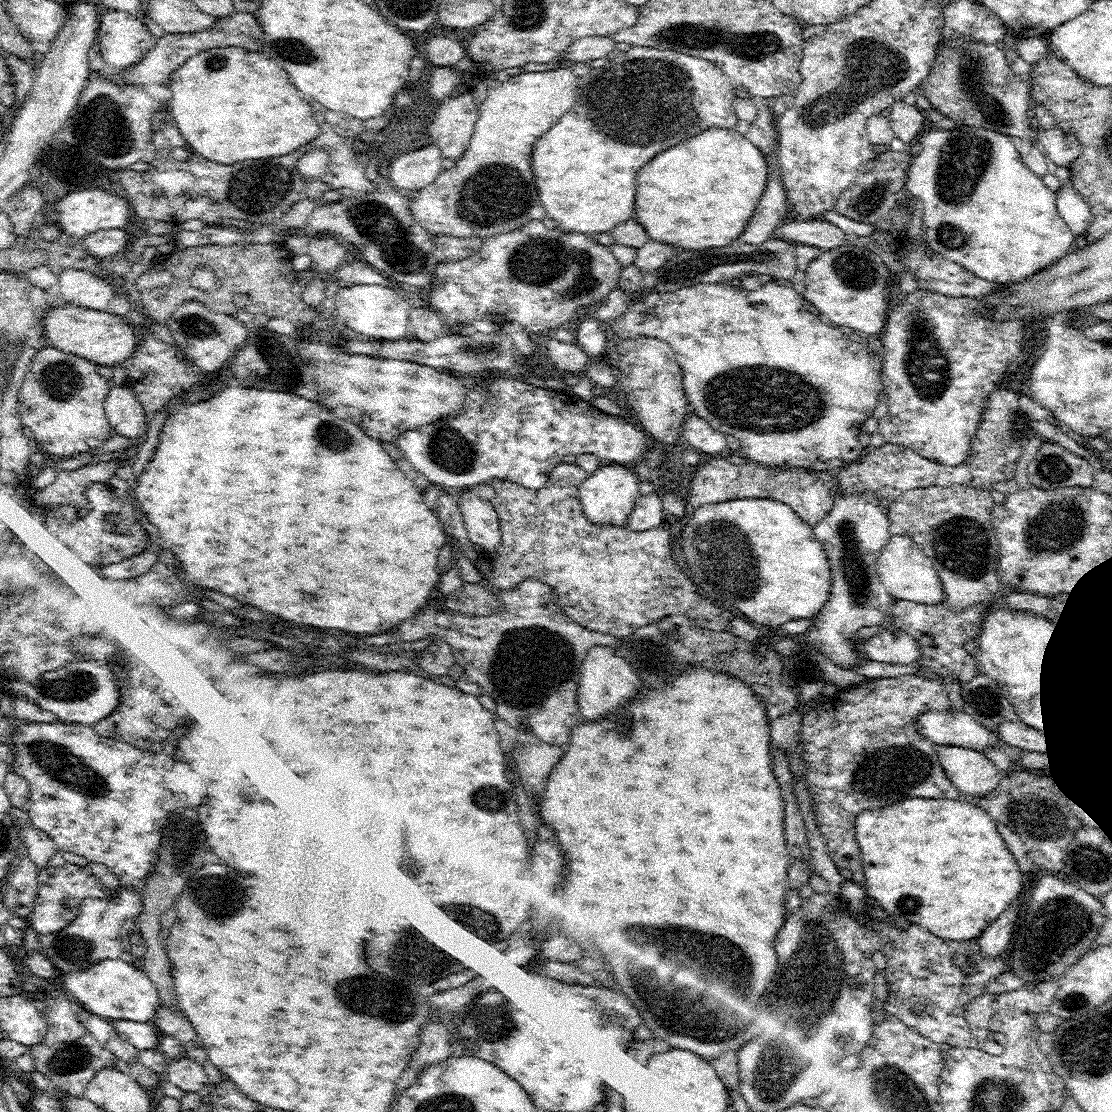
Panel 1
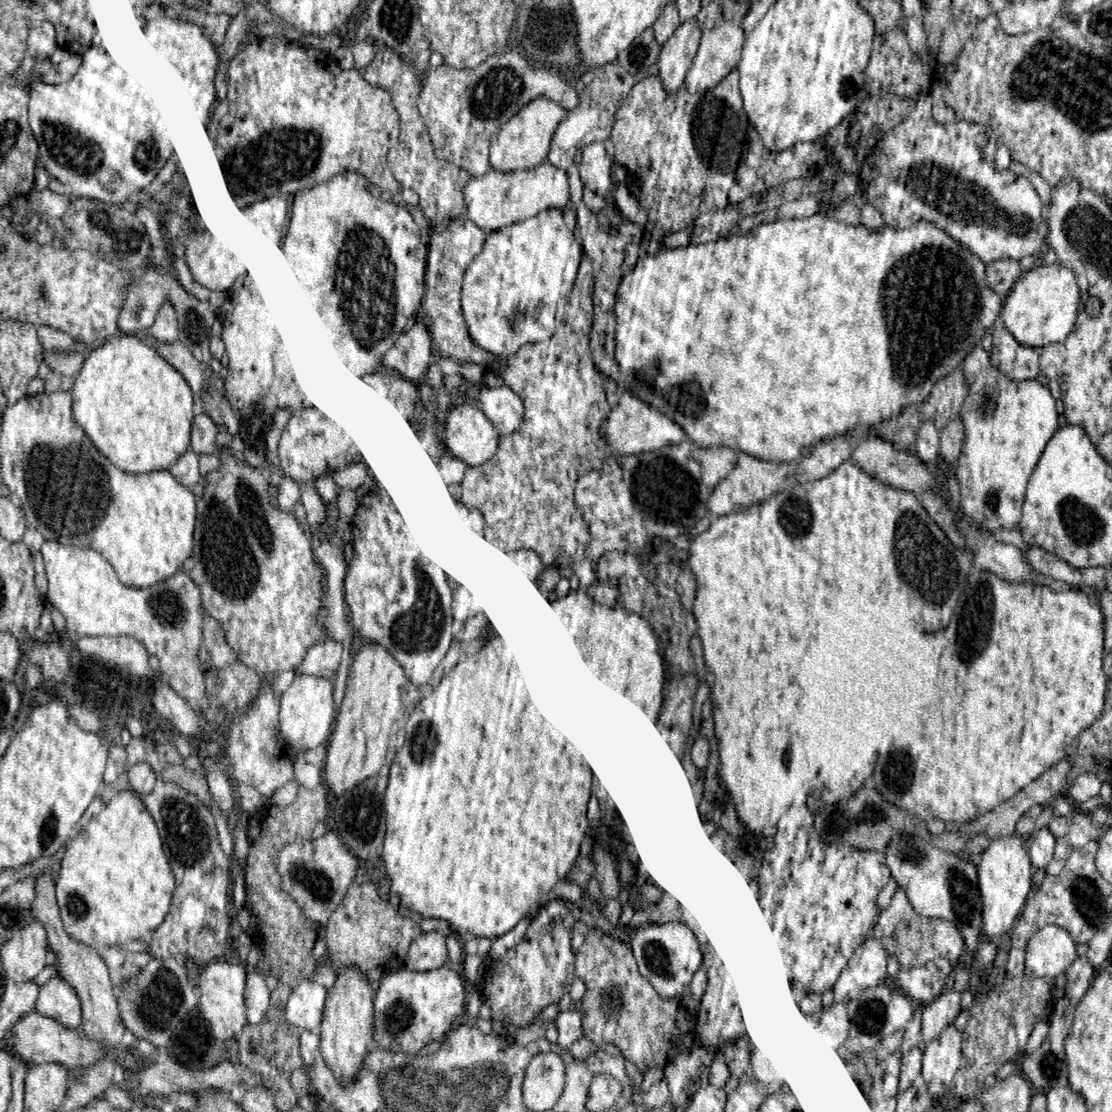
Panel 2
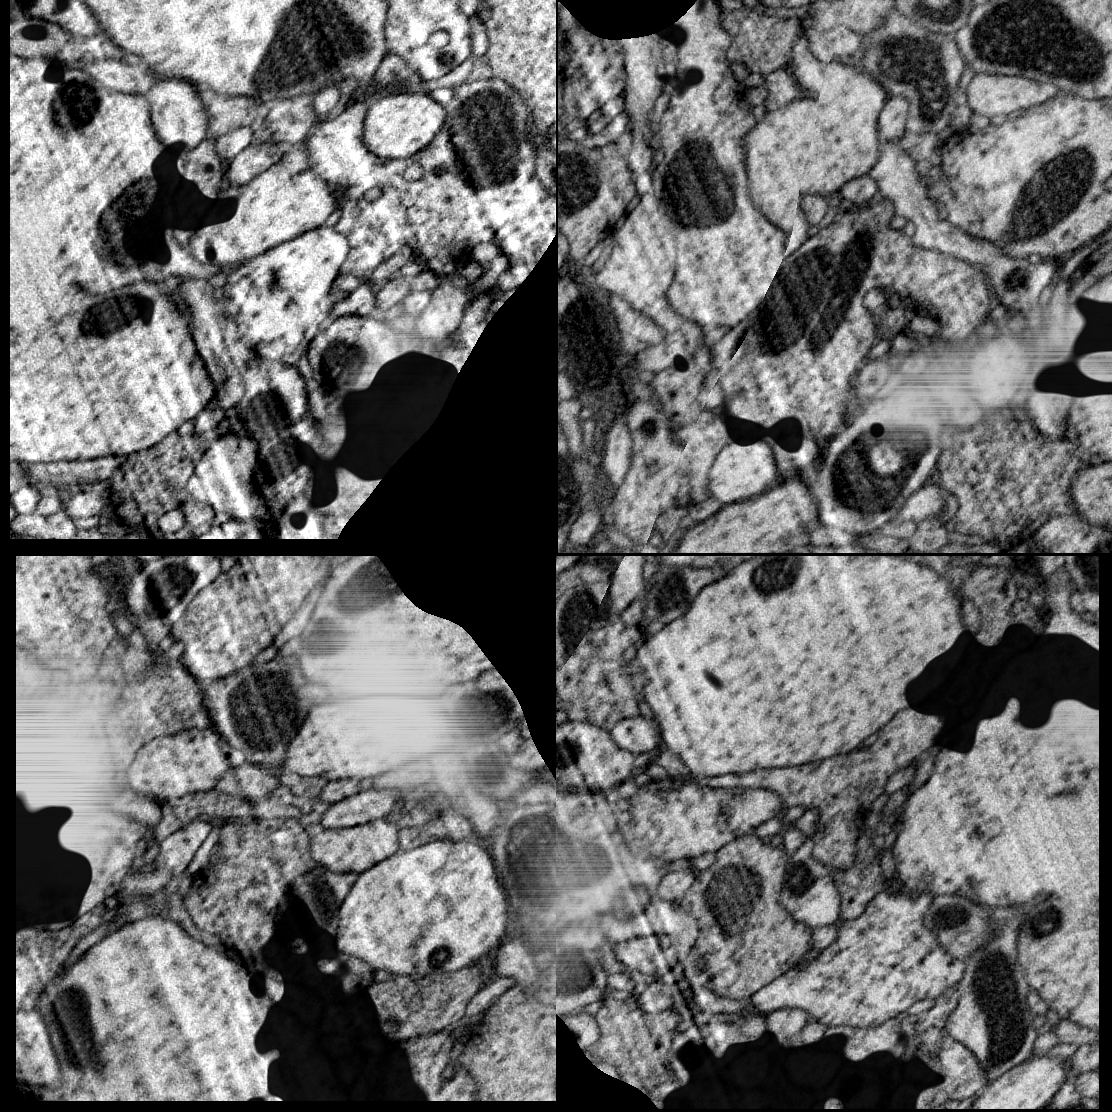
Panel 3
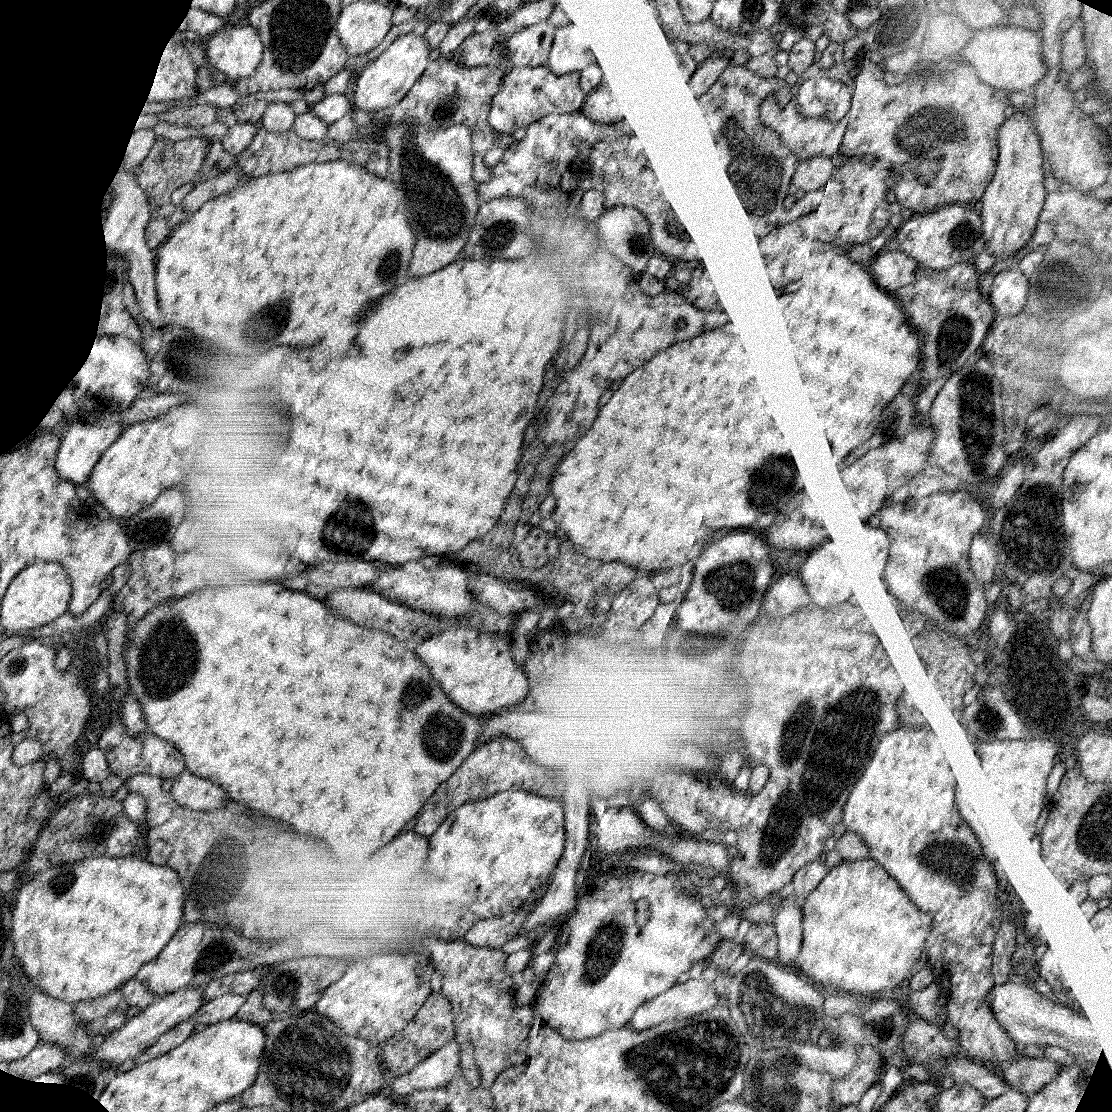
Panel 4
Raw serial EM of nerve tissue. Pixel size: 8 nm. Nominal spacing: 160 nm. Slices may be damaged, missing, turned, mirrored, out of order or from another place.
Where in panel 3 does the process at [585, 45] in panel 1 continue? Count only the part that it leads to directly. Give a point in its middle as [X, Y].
[646, 68]

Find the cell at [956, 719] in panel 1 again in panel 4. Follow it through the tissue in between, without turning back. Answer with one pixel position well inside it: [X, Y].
[137, 1034]

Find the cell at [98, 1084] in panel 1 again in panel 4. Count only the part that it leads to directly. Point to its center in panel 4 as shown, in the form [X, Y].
[237, 53]

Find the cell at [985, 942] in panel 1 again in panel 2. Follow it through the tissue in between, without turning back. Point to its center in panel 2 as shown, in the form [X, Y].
[885, 10]

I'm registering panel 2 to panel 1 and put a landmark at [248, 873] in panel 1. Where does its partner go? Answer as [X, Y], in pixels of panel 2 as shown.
[874, 746]

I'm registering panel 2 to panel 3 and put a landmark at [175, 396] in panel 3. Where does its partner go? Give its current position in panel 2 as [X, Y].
[1074, 650]

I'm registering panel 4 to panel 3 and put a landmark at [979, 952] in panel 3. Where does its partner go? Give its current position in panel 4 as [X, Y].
[450, 215]

